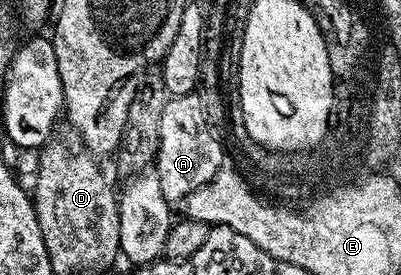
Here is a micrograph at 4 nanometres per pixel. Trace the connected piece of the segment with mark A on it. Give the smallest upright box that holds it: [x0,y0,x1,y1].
[155,95,226,206]

